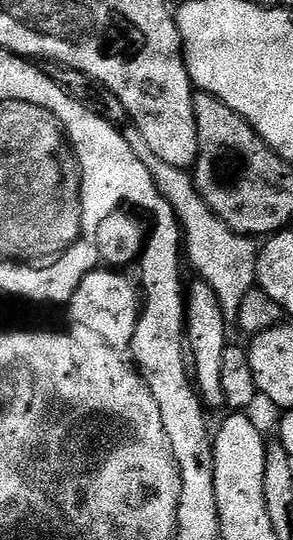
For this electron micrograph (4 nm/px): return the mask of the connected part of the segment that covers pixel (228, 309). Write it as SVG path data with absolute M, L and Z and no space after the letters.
M132 129L126 135L128 144L134 149L138 161L146 165L150 177L156 186L156 195L163 202L172 206L172 212L180 223L182 232L182 251L186 256L186 263L197 271L199 278L206 285L210 285L214 297L225 316L234 317L238 313L238 305L242 305L242 297L250 293L257 286L256 260L258 258L258 243L255 238L238 235L229 231L216 215L209 211L208 206L197 193L193 176L185 168L166 165L158 157L154 157L152 150L142 141L142 137Z

